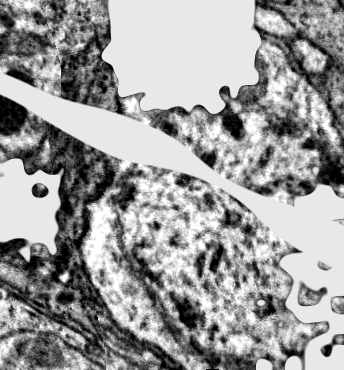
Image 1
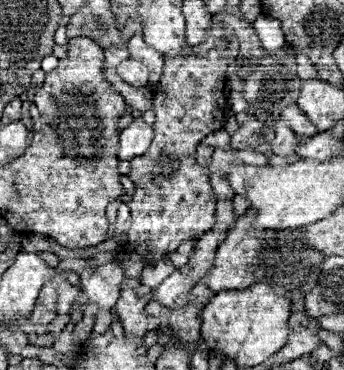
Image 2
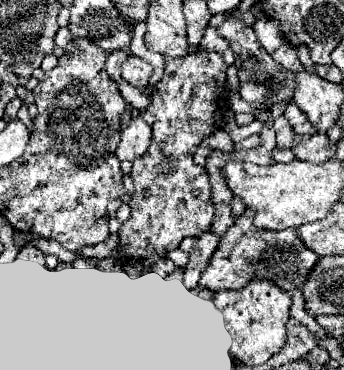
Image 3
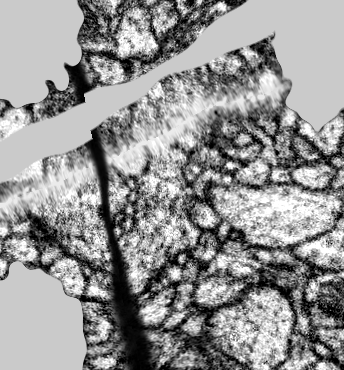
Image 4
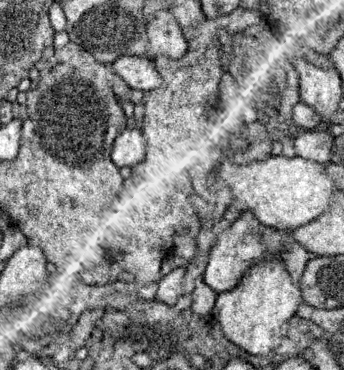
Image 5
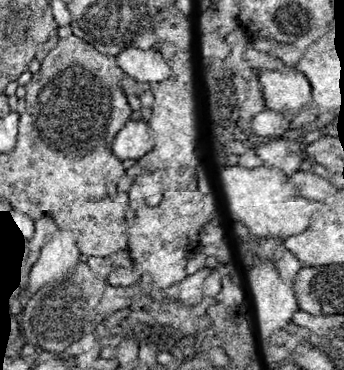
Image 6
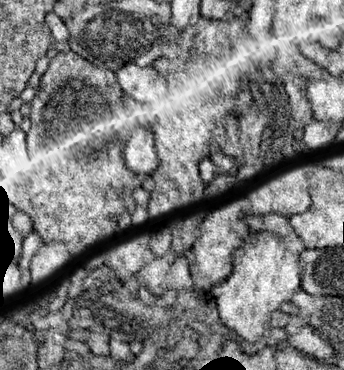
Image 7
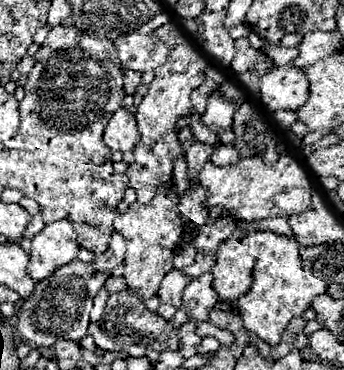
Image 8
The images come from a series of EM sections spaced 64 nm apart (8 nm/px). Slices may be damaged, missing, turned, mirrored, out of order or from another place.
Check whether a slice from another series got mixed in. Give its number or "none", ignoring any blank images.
1

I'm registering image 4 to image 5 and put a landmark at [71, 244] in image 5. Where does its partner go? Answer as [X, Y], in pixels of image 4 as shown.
[101, 249]

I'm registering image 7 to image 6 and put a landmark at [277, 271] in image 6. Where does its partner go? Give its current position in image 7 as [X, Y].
[282, 251]

